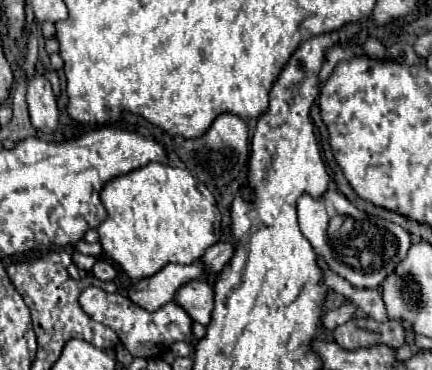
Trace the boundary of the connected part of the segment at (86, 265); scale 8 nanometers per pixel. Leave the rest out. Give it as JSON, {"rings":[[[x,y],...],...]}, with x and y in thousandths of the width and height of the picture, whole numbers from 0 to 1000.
{"rings":[[[171,681],[171,686],[167,686],[167,703],[171,703],[171,714],[176,714],[185,730],[199,730],[199,735],[208,735],[213,719],[218,719],[218,708],[222,708],[218,692],[199,692],[199,686],[185,686],[185,681]]]}

